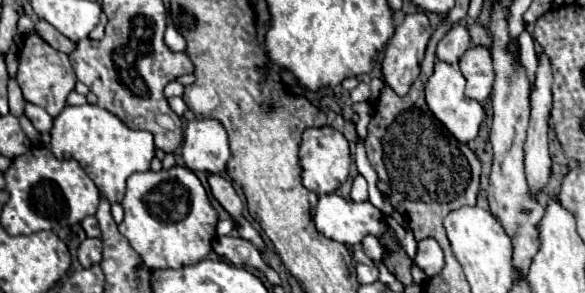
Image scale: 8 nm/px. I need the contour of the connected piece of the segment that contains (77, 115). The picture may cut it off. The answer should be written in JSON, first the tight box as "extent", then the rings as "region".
{"extent":[50,104,154,202],"region":[[[98,104],[66,106],[56,118],[50,130],[50,148],[56,158],[72,158],[82,164],[88,176],[98,186],[100,194],[110,202],[122,202],[126,190],[126,178],[134,172],[150,170],[154,158],[154,138],[146,130],[128,128],[116,114],[100,108]]]}

